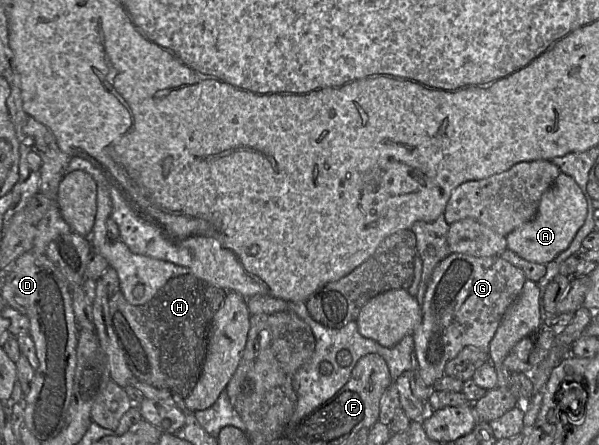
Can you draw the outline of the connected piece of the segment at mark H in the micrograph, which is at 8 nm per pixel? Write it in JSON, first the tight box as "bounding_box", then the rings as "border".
{"bounding_box":[108,274,227,399],"border":[[[186,274],[170,279],[148,303],[141,306],[133,306],[129,304],[124,298],[121,290],[116,292],[114,295],[110,296],[108,304],[109,304],[112,331],[115,335],[117,343],[120,349],[122,350],[125,361],[128,367],[130,368],[130,371],[132,372],[133,376],[140,382],[146,383],[155,388],[170,390],[174,393],[177,393],[184,399],[187,398],[193,391],[194,387],[196,386],[196,383],[203,369],[209,345],[209,333],[211,329],[212,320],[216,312],[220,309],[225,299],[226,293],[227,293],[226,291],[212,286],[207,282],[196,278],[192,274]]]}

